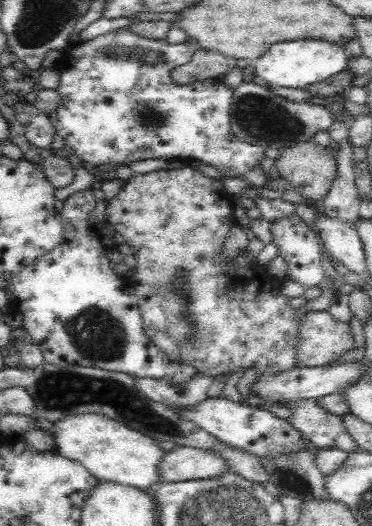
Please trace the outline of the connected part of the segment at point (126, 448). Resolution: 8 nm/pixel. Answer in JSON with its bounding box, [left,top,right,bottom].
[49,414,164,491]

